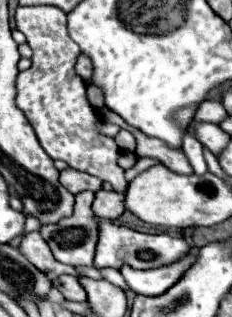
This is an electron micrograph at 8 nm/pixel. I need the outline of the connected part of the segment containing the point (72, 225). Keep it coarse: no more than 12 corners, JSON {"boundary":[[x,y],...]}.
{"boundary":[[94,193],[74,213],[40,227],[60,263],[90,267],[98,243]]}

